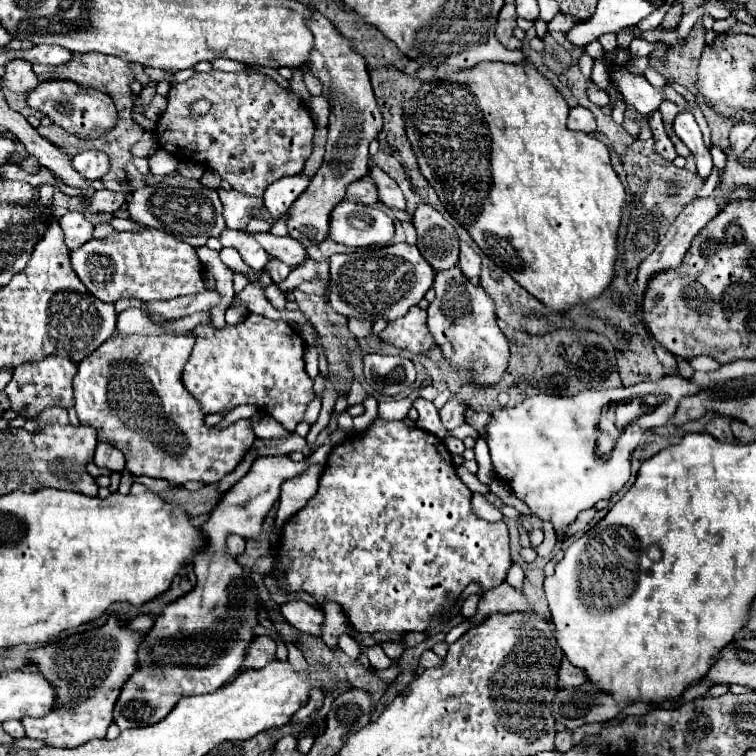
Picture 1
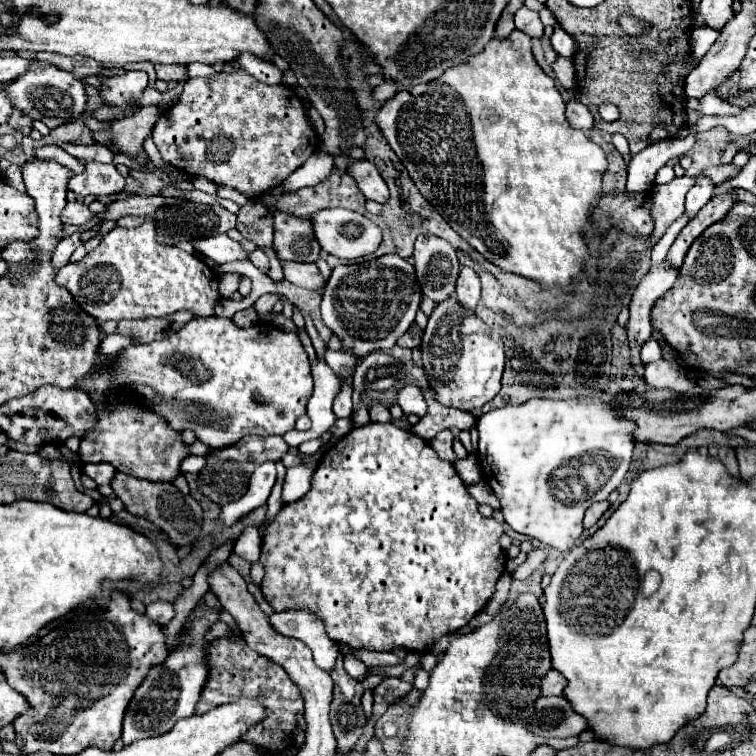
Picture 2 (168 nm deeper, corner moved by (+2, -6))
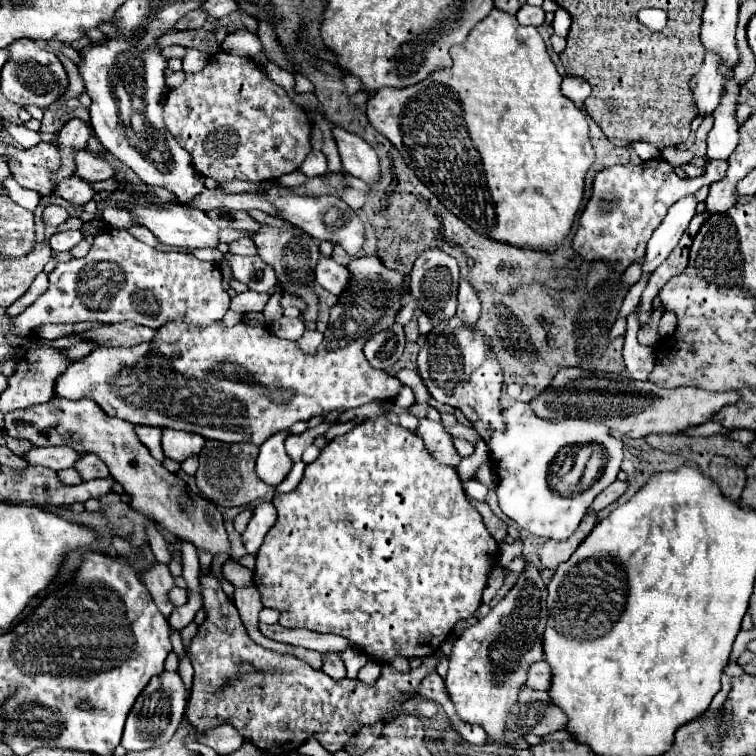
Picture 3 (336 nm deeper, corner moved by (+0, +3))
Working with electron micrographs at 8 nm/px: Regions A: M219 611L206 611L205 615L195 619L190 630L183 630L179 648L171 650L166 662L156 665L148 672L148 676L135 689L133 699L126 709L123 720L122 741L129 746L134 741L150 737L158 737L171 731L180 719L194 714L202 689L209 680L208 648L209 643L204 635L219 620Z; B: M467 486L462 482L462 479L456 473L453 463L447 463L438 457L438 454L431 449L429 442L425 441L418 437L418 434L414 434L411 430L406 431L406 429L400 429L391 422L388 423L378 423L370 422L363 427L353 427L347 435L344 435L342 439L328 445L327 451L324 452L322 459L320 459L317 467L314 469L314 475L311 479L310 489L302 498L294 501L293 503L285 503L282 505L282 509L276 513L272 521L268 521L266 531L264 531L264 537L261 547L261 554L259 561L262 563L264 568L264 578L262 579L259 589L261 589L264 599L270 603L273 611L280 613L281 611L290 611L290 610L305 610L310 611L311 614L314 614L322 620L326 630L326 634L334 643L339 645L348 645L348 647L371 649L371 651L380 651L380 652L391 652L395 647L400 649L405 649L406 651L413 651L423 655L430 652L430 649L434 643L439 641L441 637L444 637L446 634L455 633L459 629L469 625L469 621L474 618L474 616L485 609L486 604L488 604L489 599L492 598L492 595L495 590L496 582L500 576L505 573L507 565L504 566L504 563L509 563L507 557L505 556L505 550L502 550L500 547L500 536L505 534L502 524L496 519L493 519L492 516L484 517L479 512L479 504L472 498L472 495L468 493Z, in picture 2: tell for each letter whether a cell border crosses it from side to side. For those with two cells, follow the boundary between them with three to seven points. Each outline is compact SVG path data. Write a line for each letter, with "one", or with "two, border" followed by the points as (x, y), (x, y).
A: one
B: one

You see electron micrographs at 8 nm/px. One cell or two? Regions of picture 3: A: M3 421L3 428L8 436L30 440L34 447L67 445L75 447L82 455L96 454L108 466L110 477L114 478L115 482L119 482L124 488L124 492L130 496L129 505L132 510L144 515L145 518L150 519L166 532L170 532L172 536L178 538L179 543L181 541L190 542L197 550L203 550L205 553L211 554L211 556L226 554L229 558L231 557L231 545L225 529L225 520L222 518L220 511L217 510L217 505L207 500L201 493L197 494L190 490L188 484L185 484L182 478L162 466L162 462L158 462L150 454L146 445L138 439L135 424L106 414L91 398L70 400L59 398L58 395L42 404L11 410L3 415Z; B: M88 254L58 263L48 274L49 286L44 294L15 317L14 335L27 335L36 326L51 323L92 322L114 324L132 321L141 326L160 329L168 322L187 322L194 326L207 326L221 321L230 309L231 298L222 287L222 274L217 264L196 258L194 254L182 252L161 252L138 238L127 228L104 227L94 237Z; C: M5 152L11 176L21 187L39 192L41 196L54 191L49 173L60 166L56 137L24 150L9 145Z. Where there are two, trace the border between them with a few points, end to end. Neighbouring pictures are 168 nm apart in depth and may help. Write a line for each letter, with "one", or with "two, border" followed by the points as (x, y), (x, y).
A: one
B: one
C: one

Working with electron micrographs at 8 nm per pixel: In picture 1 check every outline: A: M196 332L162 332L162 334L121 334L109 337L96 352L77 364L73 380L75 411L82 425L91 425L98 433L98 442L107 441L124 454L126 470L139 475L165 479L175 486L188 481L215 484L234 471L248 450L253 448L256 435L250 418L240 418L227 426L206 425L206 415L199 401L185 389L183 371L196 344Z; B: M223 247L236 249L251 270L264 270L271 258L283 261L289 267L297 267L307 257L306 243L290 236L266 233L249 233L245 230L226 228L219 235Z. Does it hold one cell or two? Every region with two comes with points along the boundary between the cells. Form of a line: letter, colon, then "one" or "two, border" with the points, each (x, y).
A: one
B: two, border (244, 232), (249, 233), (271, 257)

